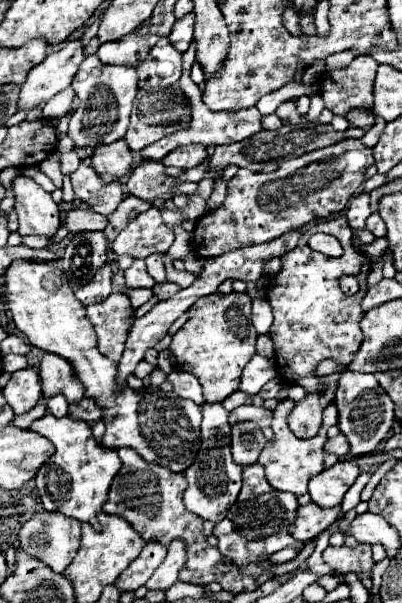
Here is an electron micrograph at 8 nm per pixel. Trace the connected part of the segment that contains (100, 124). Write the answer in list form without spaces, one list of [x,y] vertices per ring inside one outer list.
[[[90,55],[82,61],[78,75],[74,75],[72,87],[80,99],[80,107],[70,119],[68,135],[74,141],[74,151],[76,155],[86,163],[92,165],[88,151],[94,151],[98,145],[108,145],[118,139],[124,139],[128,123],[130,123],[130,111],[132,111],[132,101],[138,93],[136,85],[136,71],[132,67],[122,67],[122,65],[110,65],[104,67],[98,63],[96,55]]]

